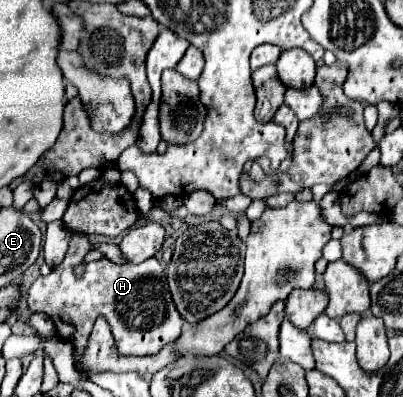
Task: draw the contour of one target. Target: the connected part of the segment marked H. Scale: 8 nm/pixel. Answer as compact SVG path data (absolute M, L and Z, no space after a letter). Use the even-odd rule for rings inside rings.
M74 233L70 239L70 247L68 253L64 257L64 261L52 269L52 273L48 277L38 277L30 291L28 291L28 307L32 313L46 313L54 325L56 325L56 333L64 339L70 339L72 343L76 343L76 355L82 353L82 349L86 347L88 335L92 331L92 325L96 321L98 315L104 315L106 321L110 323L110 329L114 333L116 345L120 355L156 355L164 345L176 341L182 333L182 317L172 301L172 295L168 291L168 283L166 283L166 275L164 269L160 265L160 261L156 257L150 257L148 261L142 261L138 265L134 263L114 263L106 257L98 259L98 261L90 261L84 263L84 255L90 251L90 241L88 237L84 237L84 233ZM76 267L84 267L82 277L78 277L74 271Z

